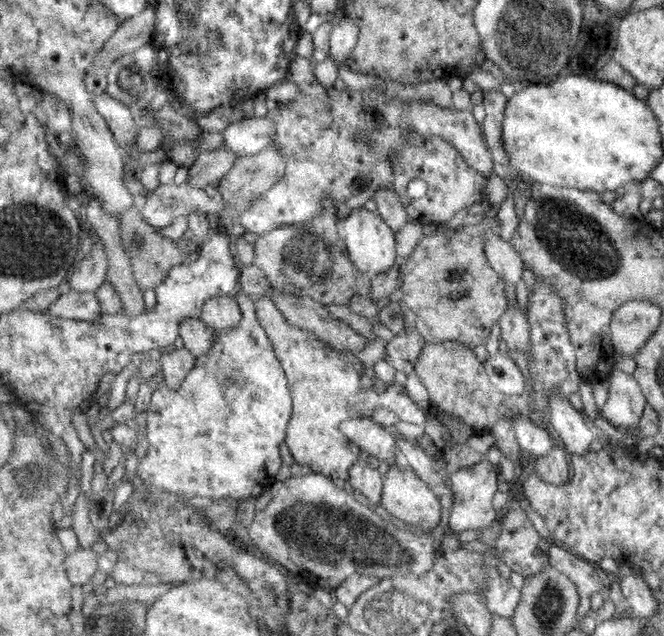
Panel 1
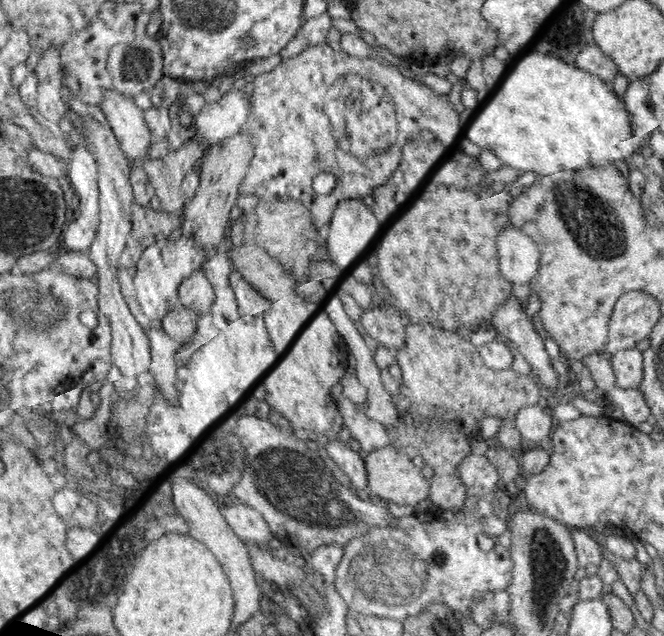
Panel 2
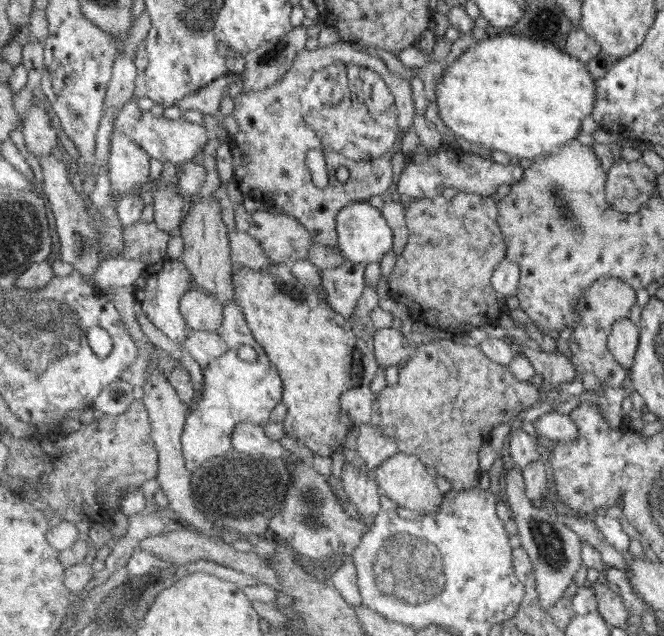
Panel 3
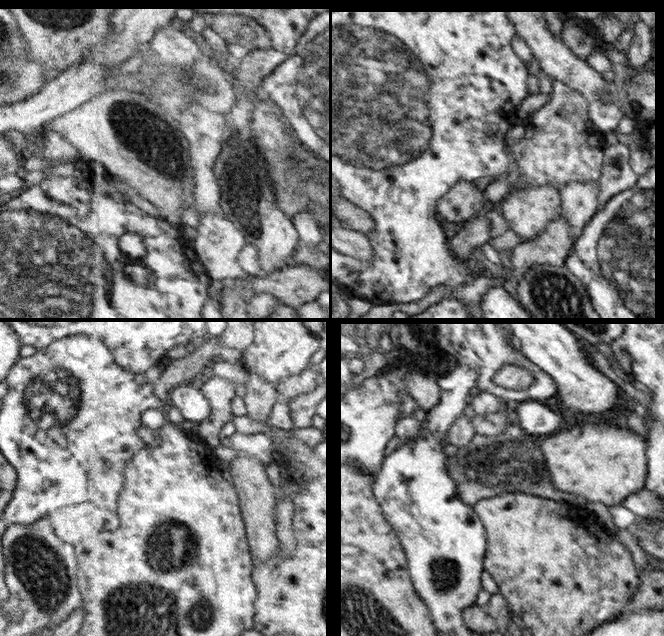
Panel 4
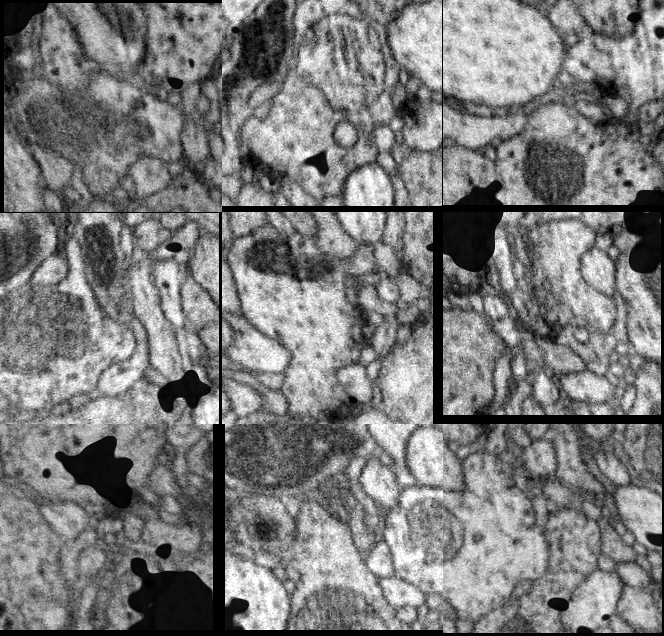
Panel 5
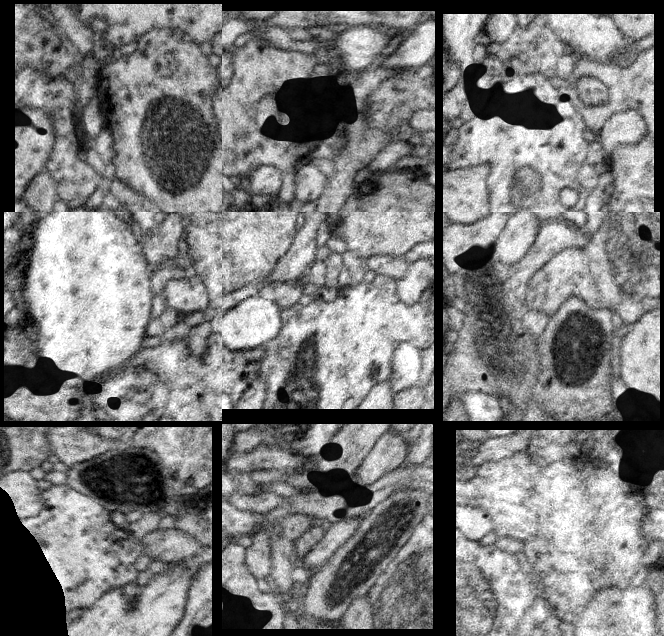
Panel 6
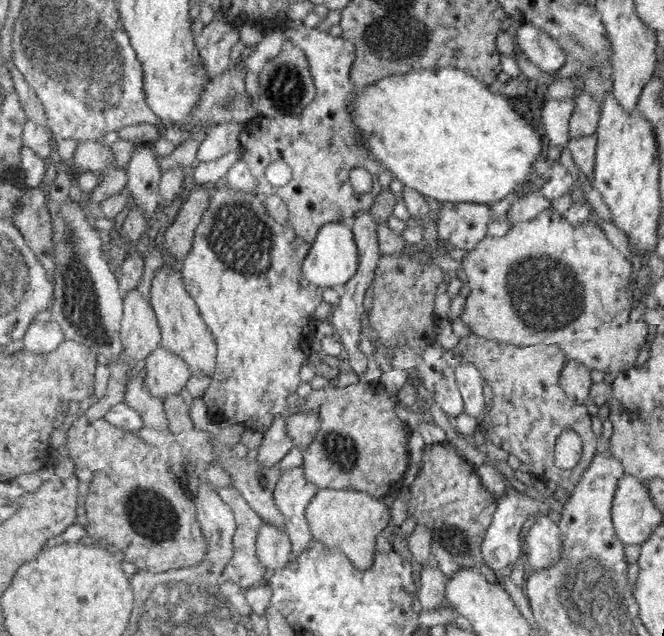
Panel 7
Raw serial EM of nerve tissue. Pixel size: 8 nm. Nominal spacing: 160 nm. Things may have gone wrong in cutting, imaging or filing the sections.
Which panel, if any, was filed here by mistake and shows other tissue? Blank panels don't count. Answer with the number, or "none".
4

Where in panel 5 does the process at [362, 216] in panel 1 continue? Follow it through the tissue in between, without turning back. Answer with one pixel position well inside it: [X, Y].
[370, 193]

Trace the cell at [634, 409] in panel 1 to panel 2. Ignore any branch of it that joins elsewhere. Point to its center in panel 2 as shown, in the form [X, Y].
[629, 366]

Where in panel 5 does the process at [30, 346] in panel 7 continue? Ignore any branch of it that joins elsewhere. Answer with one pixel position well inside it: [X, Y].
[121, 376]

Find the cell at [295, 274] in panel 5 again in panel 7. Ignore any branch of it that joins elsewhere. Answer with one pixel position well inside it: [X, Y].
[245, 270]

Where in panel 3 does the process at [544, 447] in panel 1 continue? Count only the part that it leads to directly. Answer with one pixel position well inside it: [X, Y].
[556, 428]

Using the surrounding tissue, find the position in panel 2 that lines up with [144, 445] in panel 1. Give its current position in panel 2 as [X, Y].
[143, 404]

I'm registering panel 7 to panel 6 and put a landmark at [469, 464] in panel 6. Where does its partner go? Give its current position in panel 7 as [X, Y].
[106, 363]

